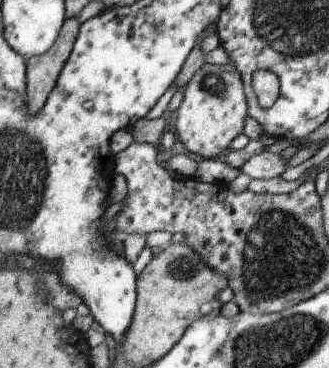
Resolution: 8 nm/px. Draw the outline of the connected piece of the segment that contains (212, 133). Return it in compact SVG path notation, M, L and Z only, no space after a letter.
M205 62L196 70L186 83L182 101L176 108L177 120L175 132L177 140L181 142L182 148L186 148L195 156L201 156L204 159L217 159L223 157L224 152L228 149L229 143L243 130L245 117L247 114L246 96L240 74L229 64L224 65L207 65Z

